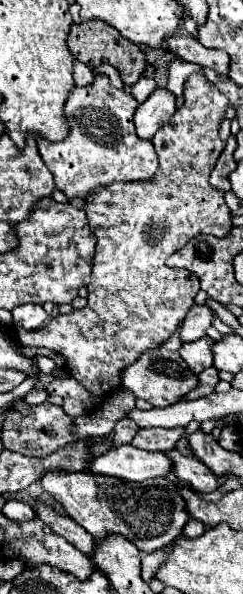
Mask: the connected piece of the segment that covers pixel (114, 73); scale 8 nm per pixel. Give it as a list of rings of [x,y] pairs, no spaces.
[[[108,63],[93,68],[93,73],[94,75],[104,74],[108,76],[110,81],[112,81],[112,85],[114,85],[114,87],[118,87],[118,89],[124,89],[124,87],[126,87],[126,85],[122,83],[122,79],[120,79],[118,70]]]

